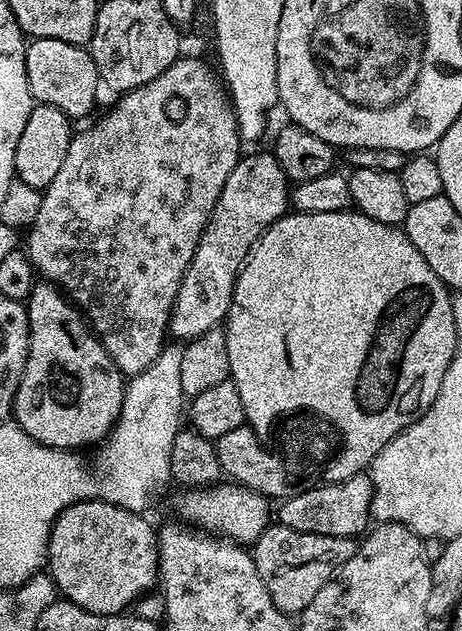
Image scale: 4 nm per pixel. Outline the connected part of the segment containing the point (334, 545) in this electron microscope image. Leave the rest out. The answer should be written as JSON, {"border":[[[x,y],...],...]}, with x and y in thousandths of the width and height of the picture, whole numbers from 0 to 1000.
{"border":[[[587,829],[563,848],[563,854],[545,865],[545,881],[554,892],[554,905],[563,905],[563,918],[571,918],[571,930],[580,930],[580,943],[589,943],[589,956],[610,971],[621,975],[652,975],[684,949],[684,937],[701,930],[712,921],[723,919],[732,903],[762,886],[766,875],[775,872],[777,859],[764,851],[729,851],[727,848],[684,848],[658,842],[632,842],[632,835]]]}

